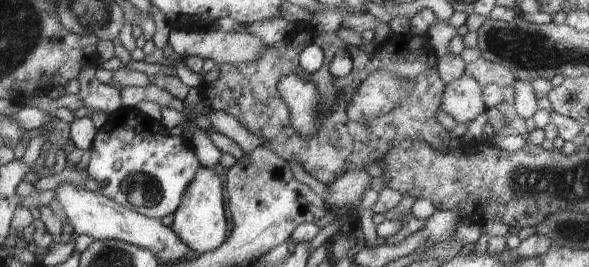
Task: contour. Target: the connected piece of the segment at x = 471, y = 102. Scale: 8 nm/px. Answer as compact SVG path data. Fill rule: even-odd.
M462 75L445 85L441 109L456 119L457 123L476 119L486 107L483 100L483 86L473 77Z

